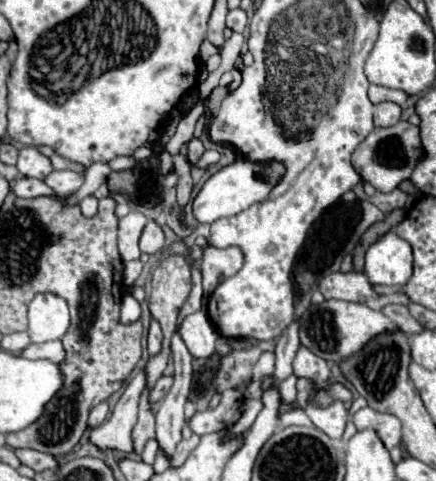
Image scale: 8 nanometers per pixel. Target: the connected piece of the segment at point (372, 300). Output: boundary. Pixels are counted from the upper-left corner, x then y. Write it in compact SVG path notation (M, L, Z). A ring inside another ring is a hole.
M359 272L329 274L319 282L319 290L327 300L337 298L337 300L359 302L359 304L365 304L373 310L381 310L387 304L409 304L409 298L403 292L397 292L391 296L375 294L367 276L359 274Z

